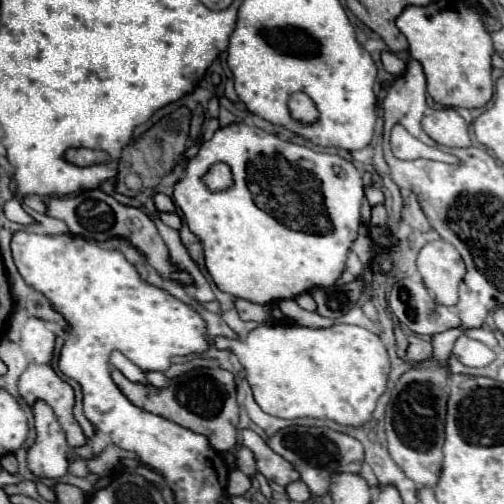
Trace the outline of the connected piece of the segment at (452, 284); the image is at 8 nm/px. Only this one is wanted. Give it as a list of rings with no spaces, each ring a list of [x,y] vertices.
[[[444,240],[426,244],[418,254],[416,266],[436,304],[448,308],[458,304],[458,284],[466,274],[466,266],[452,244]]]

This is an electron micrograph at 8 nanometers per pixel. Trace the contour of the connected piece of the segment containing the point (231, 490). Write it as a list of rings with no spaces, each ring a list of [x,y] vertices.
[[[240,470],[230,472],[228,486],[226,486],[228,494],[232,494],[232,496],[244,496],[248,488],[250,488],[250,478],[246,474],[242,474]]]

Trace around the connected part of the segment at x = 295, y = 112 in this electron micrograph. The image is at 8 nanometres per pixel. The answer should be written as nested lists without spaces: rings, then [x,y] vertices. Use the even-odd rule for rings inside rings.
[[[294,94],[290,98],[290,112],[294,118],[316,118],[318,116],[314,102],[306,94]]]

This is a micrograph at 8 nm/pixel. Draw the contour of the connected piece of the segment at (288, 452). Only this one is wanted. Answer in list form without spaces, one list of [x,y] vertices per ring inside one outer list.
[[[290,426],[266,440],[266,444],[288,460],[294,470],[300,474],[300,480],[310,488],[314,496],[326,496],[332,480],[332,472],[360,472],[362,466],[362,446],[356,438],[334,432],[330,428],[304,428],[304,426]]]

